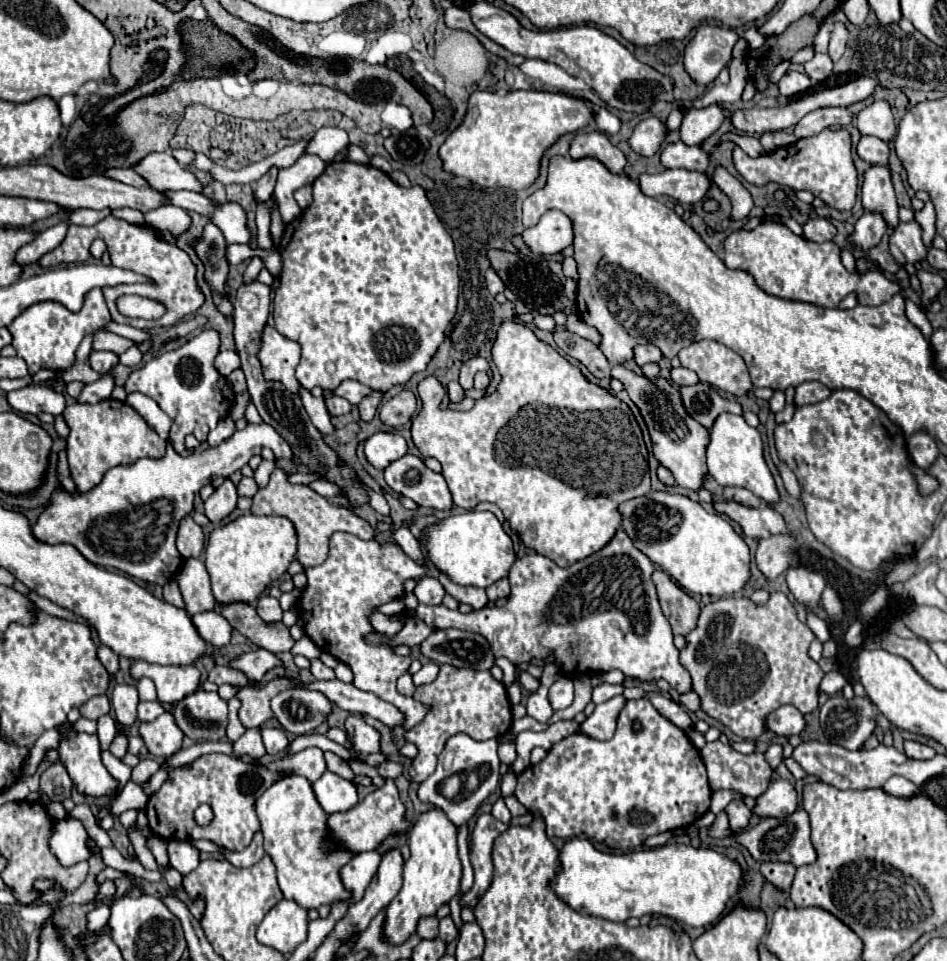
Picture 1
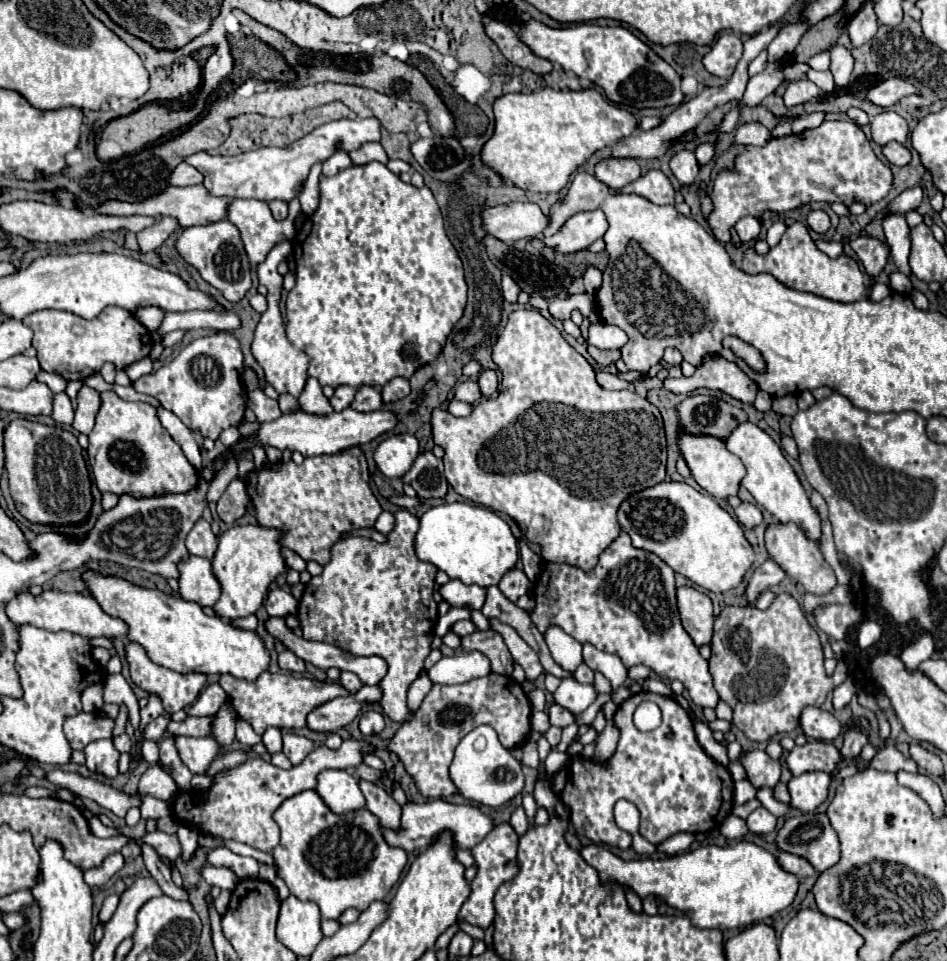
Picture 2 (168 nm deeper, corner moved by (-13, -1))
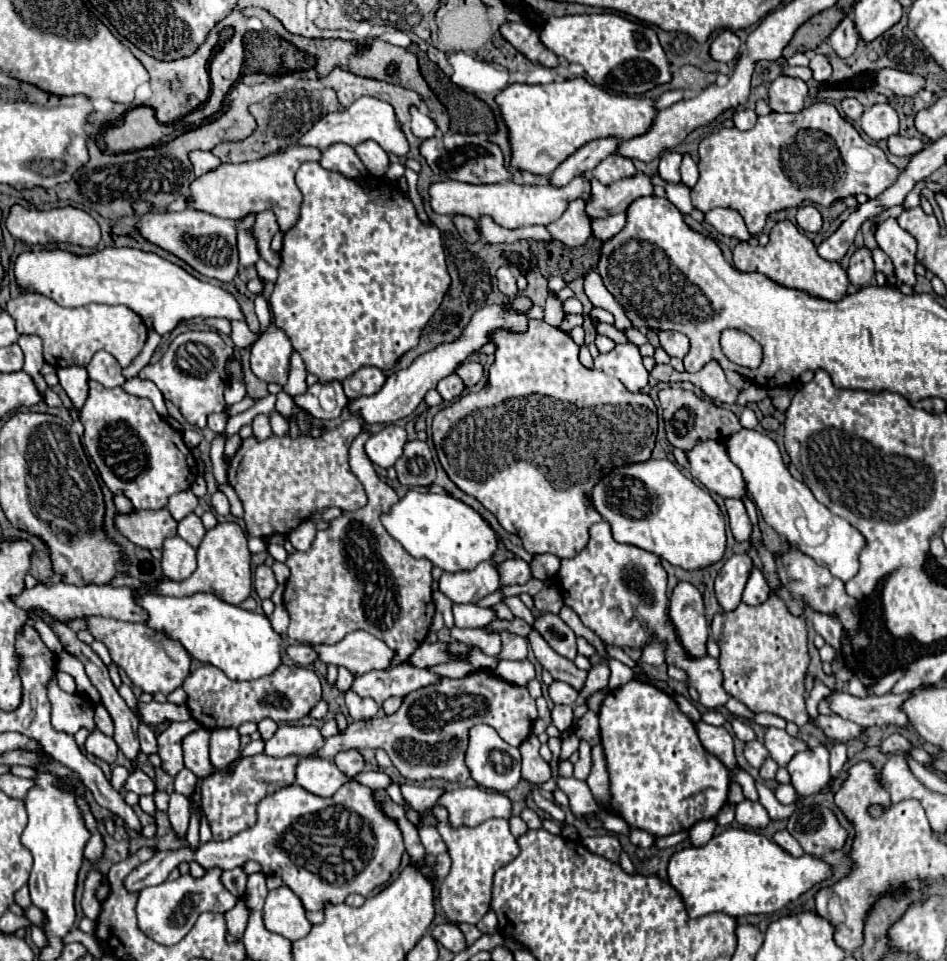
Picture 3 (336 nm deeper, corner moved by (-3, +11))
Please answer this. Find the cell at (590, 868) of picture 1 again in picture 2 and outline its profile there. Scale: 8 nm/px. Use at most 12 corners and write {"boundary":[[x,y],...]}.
{"boundary":[[752,842],[624,862],[580,850],[602,882],[658,894],[696,928],[788,908],[800,878]]}

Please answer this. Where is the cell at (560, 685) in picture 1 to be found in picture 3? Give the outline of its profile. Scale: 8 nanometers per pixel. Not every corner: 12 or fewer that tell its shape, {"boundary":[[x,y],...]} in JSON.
{"boundary":[[554,680],[548,686],[554,704],[572,704],[578,696],[570,684]]}

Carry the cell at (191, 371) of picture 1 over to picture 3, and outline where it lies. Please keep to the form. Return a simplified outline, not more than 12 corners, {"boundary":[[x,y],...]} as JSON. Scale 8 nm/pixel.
{"boundary":[[214,330],[178,334],[138,372],[206,428],[224,412],[234,348]]}

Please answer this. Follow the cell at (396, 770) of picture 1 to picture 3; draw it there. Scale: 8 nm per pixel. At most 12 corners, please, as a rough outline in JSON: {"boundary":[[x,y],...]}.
{"boundary":[[358,750],[338,752],[334,764],[348,776],[364,770]]}

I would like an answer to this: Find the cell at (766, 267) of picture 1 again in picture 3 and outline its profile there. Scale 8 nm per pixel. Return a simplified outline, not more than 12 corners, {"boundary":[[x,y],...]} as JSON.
{"boundary":[[790,220],[766,246],[740,242],[734,266],[832,302],[850,284]]}

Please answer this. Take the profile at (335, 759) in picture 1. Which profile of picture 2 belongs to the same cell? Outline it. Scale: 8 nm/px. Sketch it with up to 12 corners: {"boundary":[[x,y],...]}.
{"boundary":[[360,780],[366,808],[400,830],[402,806],[382,786]]}

